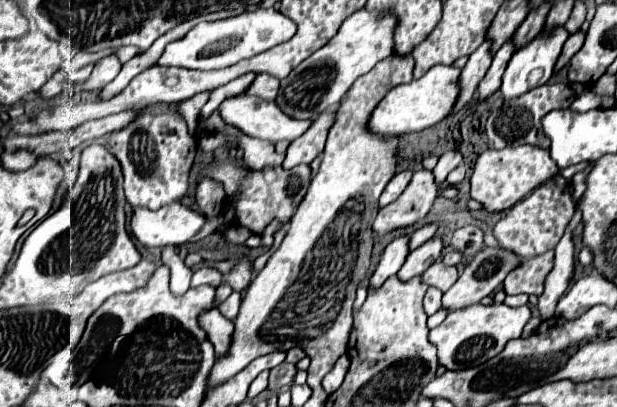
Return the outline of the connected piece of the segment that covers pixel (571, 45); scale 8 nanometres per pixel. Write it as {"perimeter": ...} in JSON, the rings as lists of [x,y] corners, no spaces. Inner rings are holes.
{"perimeter":[[[578,31],[578,33],[574,33],[574,35],[568,37],[568,41],[564,43],[564,49],[562,49],[562,53],[560,53],[558,61],[556,61],[556,67],[554,67],[556,73],[568,65],[568,61],[570,61],[572,55],[582,47],[582,43],[584,43],[584,33],[582,33],[582,31]]]}

